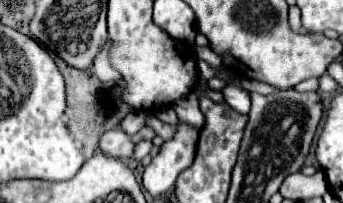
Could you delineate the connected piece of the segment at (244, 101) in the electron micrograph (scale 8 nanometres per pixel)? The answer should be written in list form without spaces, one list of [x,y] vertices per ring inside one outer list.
[[[227,86],[223,90],[223,96],[225,96],[225,102],[237,110],[239,114],[247,114],[249,112],[249,106],[251,106],[251,100],[249,100],[249,92],[239,88],[239,86]]]

